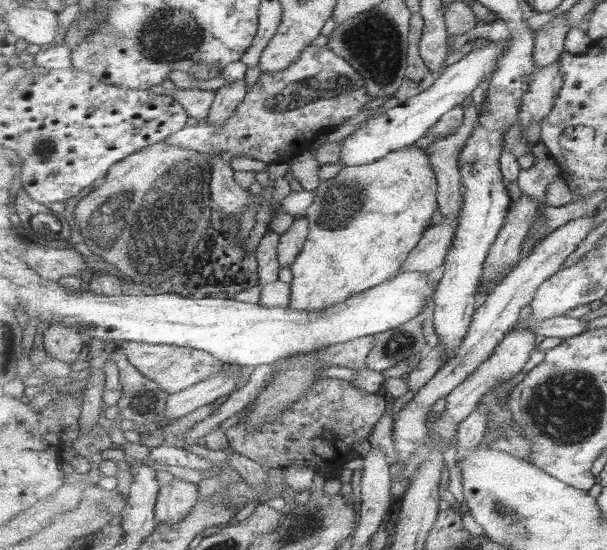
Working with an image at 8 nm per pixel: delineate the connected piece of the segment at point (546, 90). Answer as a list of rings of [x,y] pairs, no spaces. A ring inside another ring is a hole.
[[[561,57],[556,62],[541,68],[530,82],[529,92],[522,101],[519,124],[526,128],[531,122],[542,121],[553,111],[553,105],[563,88]]]

